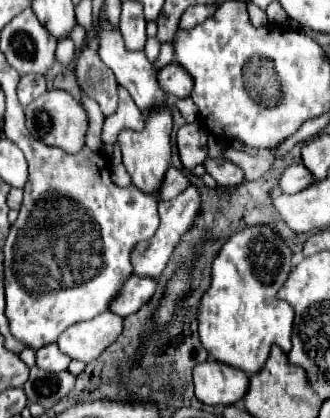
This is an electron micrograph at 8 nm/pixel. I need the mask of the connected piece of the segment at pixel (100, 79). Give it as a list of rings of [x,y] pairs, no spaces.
[[[92,33],[90,41],[86,43],[78,65],[76,65],[76,81],[80,89],[90,95],[102,109],[104,117],[112,115],[118,107],[118,83],[116,77],[98,57],[98,35]]]

